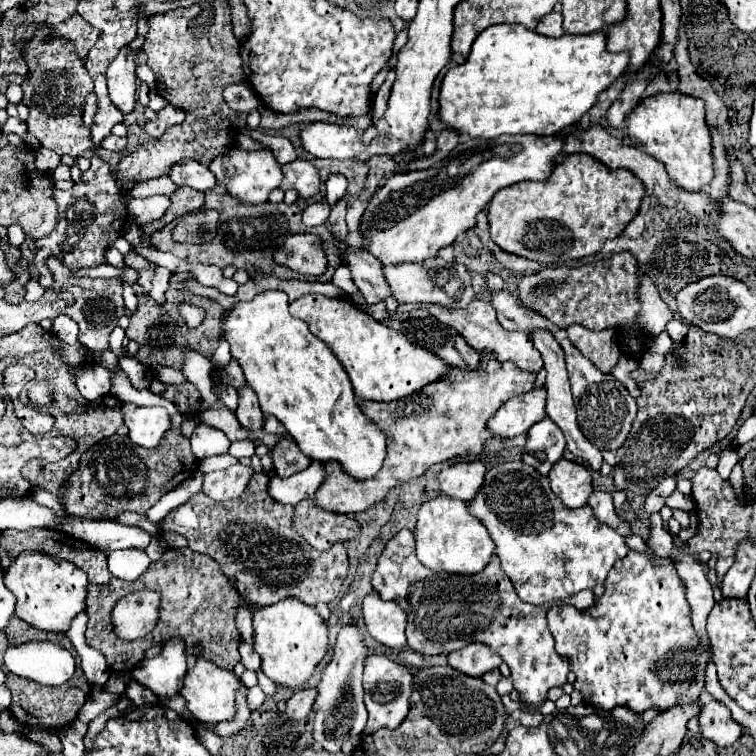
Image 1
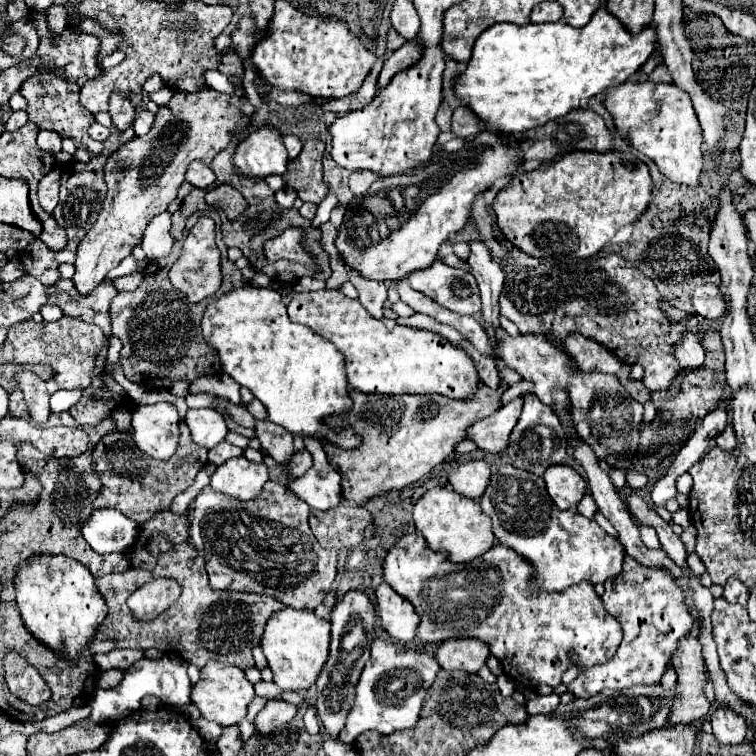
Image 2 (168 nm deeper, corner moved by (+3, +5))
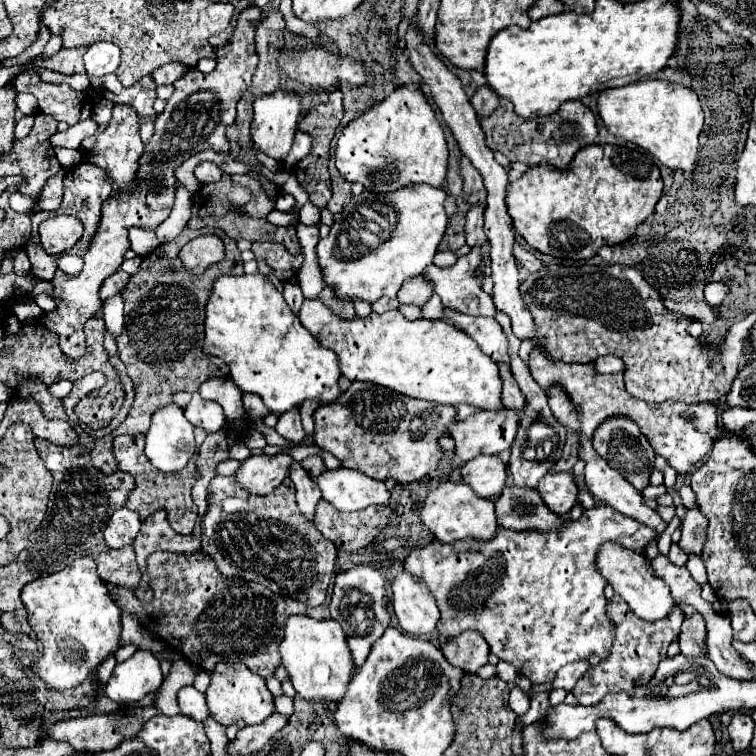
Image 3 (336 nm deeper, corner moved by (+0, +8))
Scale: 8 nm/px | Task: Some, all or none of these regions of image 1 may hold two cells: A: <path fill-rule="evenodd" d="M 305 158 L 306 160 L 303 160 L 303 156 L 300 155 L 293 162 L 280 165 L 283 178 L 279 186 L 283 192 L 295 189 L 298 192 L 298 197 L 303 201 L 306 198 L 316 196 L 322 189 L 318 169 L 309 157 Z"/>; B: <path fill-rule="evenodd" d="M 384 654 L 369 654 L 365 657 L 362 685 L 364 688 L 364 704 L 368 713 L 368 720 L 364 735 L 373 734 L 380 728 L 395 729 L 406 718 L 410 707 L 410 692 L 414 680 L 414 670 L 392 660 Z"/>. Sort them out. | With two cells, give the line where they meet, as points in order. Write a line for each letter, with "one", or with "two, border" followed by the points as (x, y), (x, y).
A: one
B: one

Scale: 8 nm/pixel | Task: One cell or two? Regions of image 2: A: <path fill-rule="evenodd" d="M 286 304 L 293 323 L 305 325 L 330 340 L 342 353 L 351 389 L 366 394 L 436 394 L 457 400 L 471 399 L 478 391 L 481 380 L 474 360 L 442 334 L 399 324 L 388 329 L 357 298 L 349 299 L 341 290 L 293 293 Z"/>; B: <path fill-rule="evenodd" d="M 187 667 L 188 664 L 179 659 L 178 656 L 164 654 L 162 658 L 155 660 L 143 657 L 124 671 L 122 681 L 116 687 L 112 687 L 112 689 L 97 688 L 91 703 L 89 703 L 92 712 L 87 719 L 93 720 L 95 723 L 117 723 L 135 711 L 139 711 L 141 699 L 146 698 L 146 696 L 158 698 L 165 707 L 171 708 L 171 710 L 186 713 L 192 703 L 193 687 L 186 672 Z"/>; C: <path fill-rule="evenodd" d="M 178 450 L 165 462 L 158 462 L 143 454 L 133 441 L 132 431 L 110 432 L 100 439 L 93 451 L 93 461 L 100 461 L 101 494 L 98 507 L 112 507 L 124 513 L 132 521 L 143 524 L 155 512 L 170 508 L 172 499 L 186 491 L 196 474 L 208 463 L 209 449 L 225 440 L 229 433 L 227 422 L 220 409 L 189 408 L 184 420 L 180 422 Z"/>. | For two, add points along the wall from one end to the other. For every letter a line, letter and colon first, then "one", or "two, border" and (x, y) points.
A: one
B: one
C: two, border (182, 420), (186, 423), (193, 441), (208, 449)

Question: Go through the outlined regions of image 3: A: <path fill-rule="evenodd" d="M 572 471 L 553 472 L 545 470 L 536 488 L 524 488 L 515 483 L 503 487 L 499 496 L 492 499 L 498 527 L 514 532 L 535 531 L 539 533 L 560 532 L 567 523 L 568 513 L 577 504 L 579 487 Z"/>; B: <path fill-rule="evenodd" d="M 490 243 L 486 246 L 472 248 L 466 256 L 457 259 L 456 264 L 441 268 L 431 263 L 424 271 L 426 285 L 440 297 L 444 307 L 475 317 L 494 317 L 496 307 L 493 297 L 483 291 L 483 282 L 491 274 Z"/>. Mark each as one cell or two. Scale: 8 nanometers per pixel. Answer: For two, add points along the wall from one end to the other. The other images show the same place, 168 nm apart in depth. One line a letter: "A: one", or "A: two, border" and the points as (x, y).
A: two, border (536, 488), (543, 502), (552, 511), (566, 516)
B: one

